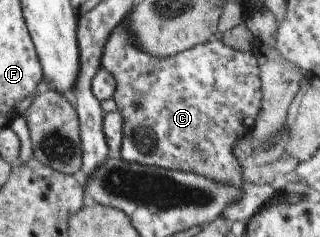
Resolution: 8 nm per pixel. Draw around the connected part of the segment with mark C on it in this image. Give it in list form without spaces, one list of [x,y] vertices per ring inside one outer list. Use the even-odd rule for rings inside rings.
[[[124,18],[112,32],[110,40],[104,45],[101,68],[114,76],[116,90],[112,99],[116,102],[115,113],[104,113],[103,131],[108,145],[108,154],[122,157],[129,163],[160,167],[173,171],[184,171],[196,176],[214,180],[216,184],[234,184],[244,194],[240,200],[232,202],[222,210],[222,218],[227,221],[248,220],[265,206],[276,191],[271,185],[256,185],[245,182],[242,164],[236,160],[232,146],[240,140],[252,136],[256,118],[262,106],[262,80],[258,55],[255,51],[244,52],[224,44],[222,40],[210,38],[174,56],[152,56],[136,44],[136,36],[128,32],[128,20]]]

